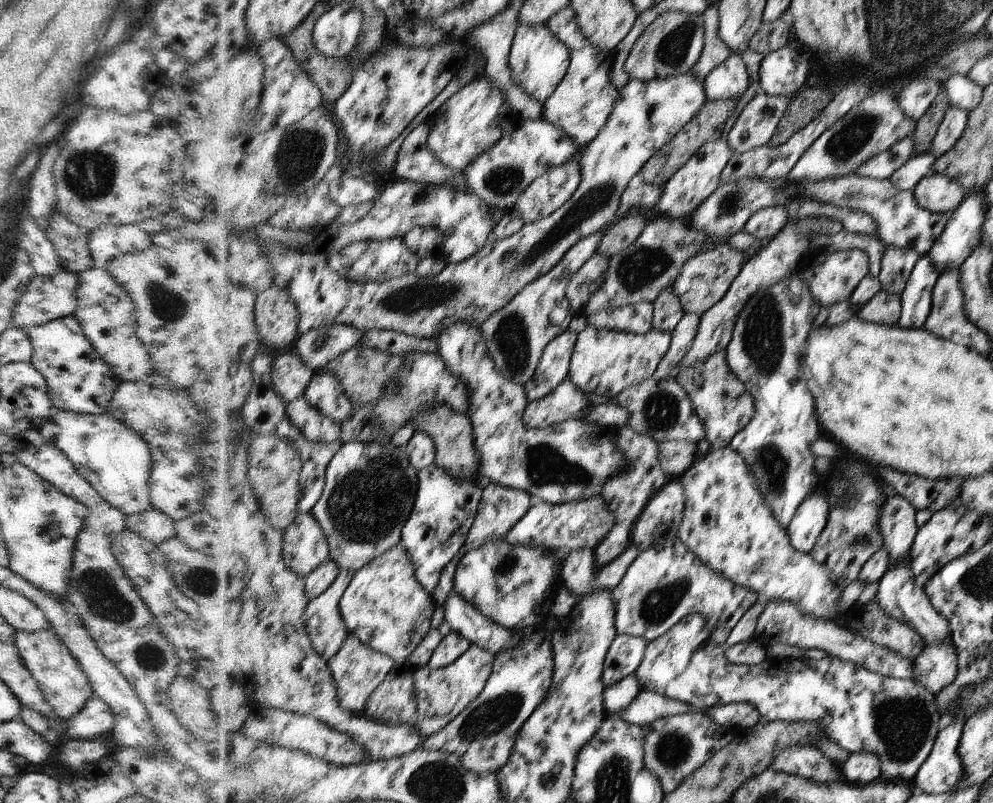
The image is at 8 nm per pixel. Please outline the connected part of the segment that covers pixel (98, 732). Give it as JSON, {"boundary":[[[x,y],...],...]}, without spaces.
{"boundary":[[[95,696],[84,710],[70,720],[66,719],[66,724],[66,739],[96,739],[114,732],[116,716],[104,700]]]}

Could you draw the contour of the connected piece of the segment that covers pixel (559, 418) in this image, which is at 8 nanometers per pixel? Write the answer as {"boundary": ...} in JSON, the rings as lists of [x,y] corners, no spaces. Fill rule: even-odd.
{"boundary":[[[566,377],[561,386],[549,395],[540,400],[528,401],[524,422],[531,429],[548,428],[568,419],[582,419],[589,407],[585,392]]]}

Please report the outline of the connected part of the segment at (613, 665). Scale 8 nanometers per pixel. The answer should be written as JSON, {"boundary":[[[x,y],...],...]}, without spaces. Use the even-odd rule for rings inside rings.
{"boundary":[[[617,634],[604,660],[604,672],[602,672],[604,686],[608,687],[622,678],[634,675],[645,656],[644,650],[647,644],[648,641],[644,638]]]}

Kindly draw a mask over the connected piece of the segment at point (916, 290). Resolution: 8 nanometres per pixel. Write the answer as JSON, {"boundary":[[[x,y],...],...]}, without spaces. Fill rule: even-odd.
{"boundary":[[[928,255],[916,262],[905,289],[901,294],[902,310],[900,326],[906,330],[924,326],[931,309],[933,288],[941,274]]]}

